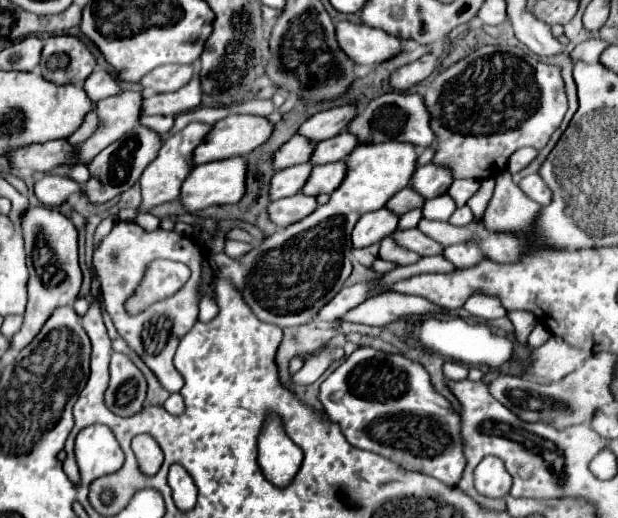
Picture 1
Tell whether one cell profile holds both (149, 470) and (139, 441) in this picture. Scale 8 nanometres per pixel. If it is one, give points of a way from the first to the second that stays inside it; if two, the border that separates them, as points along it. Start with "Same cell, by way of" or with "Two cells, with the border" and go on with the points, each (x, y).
Same cell, by way of (151, 453)

